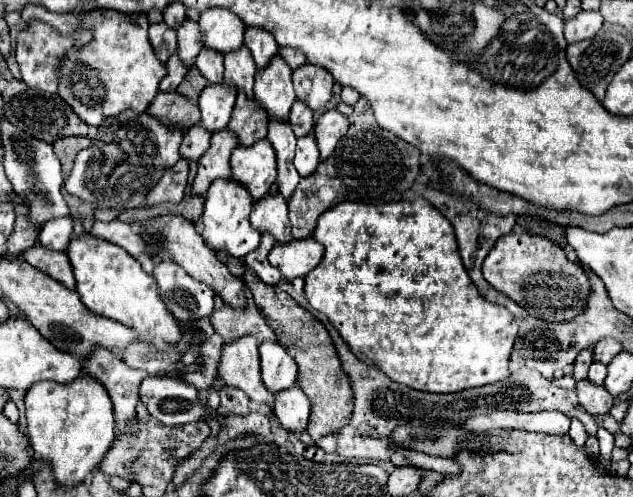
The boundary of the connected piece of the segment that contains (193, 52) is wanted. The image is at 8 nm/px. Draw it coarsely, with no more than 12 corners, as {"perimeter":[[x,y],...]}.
{"perimeter":[[189,20],[177,30],[177,56],[195,64],[203,48],[197,22]]}

